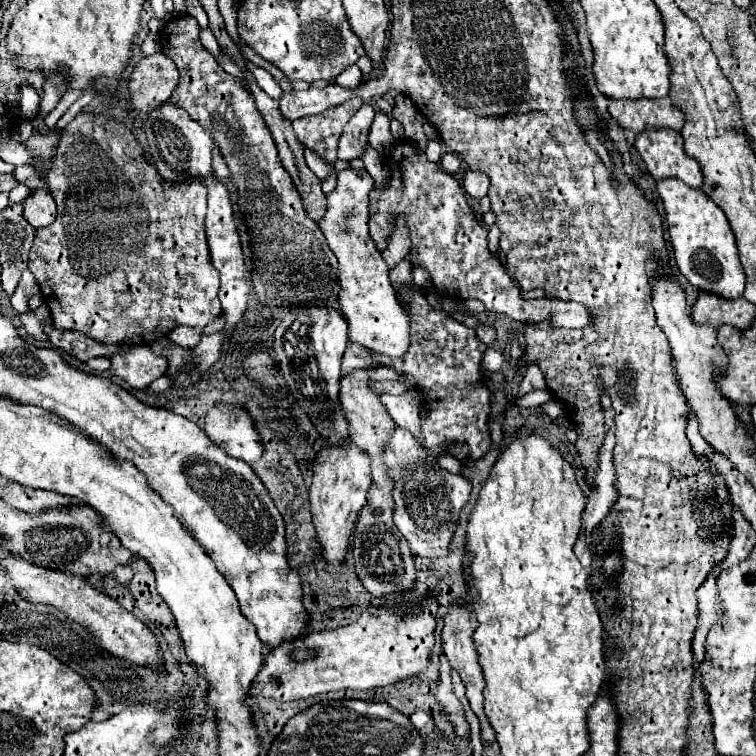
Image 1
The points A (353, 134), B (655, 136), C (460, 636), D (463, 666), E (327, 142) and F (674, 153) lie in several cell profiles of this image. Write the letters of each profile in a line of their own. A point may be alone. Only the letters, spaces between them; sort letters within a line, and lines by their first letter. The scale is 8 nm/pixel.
A
B F
C D
E

